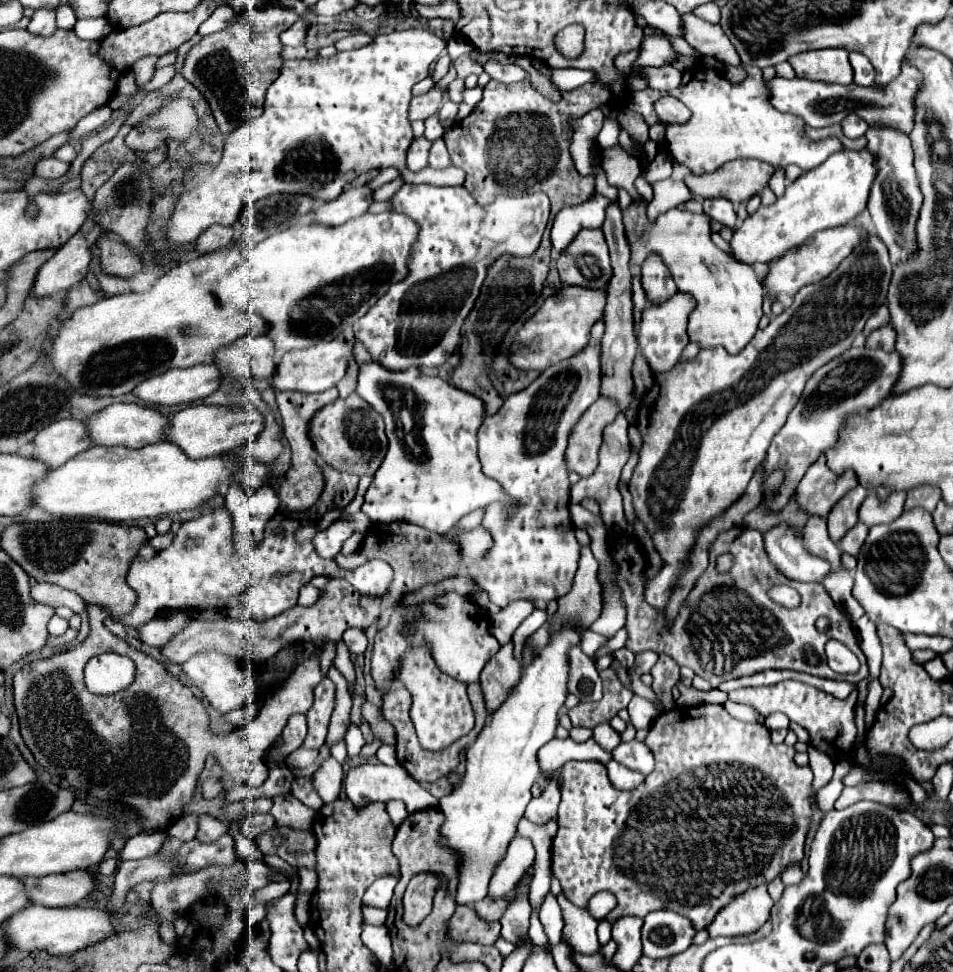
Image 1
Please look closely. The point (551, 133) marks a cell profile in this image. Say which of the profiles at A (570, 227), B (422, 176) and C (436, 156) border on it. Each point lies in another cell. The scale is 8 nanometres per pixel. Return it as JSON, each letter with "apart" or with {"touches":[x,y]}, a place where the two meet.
{"A":{"touches":[572,205]},"B":{"touches":[461,169]},"C":{"touches":[447,150]}}

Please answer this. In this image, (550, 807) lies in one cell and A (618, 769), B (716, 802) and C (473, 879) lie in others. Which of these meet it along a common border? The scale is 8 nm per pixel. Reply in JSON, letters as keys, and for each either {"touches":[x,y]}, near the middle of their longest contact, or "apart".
{"A":"apart","B":{"touches":[559,799]},"C":{"touches":[526,806]}}

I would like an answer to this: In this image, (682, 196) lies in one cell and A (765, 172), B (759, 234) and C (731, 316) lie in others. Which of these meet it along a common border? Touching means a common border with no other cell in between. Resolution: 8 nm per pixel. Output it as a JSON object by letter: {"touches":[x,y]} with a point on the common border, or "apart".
{"A":{"touches":[688,187]},"B":"apart","C":{"touches":[659,213]}}

